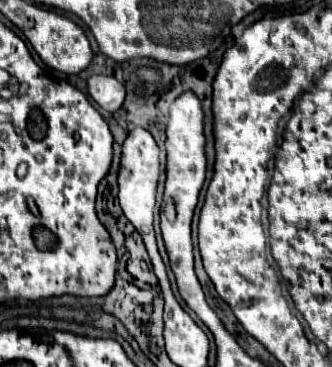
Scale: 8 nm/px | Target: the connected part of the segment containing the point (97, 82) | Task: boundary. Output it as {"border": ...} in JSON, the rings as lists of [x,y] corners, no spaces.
{"border":[[[103,74],[89,76],[87,92],[107,112],[117,112],[125,100],[125,88],[113,76],[103,76]]]}

